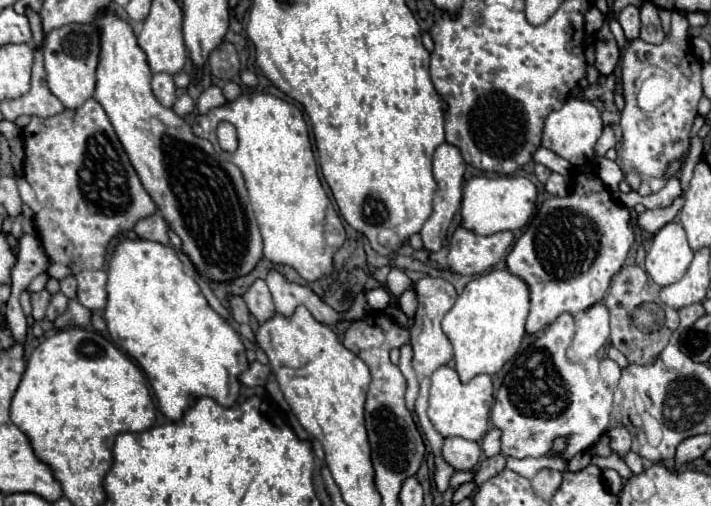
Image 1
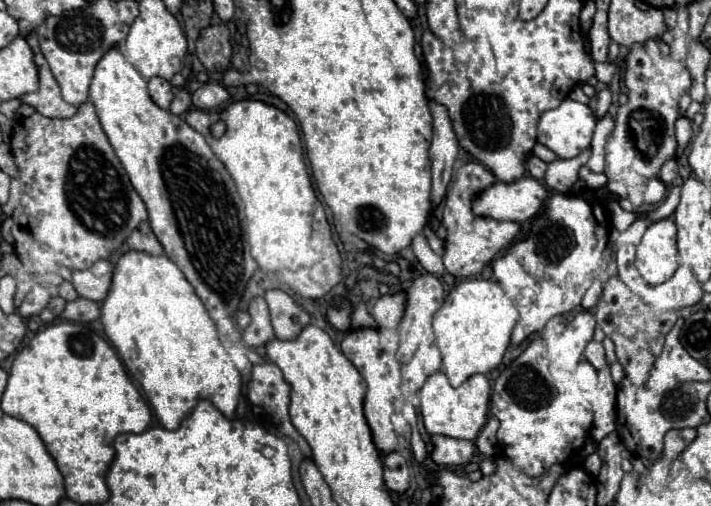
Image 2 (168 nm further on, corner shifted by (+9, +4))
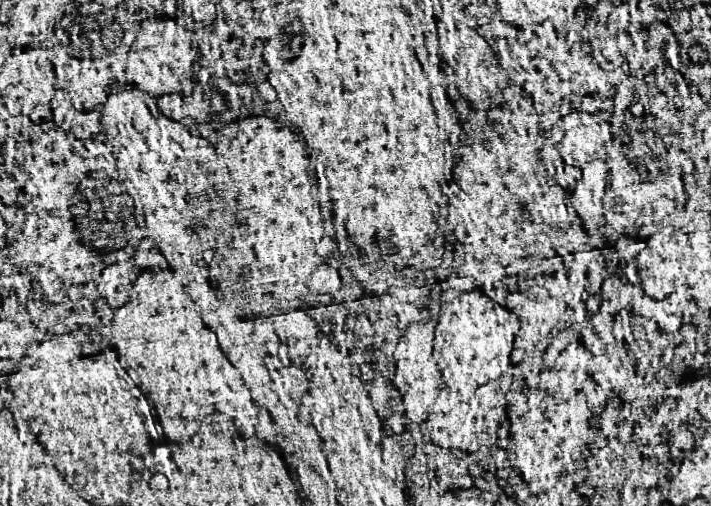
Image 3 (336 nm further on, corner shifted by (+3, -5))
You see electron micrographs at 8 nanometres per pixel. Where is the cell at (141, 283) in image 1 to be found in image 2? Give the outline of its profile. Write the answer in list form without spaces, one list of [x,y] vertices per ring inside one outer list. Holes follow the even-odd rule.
[[[129,250],[123,254],[113,272],[113,284],[107,298],[101,302],[101,322],[104,332],[121,356],[123,364],[137,385],[141,386],[156,418],[167,430],[177,430],[191,416],[199,400],[213,402],[229,420],[235,420],[235,408],[241,394],[241,374],[221,346],[215,324],[211,322],[203,302],[183,272],[165,256],[149,256]]]

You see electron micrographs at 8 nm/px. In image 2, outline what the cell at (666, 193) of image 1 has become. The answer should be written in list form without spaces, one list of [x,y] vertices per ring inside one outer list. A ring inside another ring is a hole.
[[[675,160],[665,162],[665,164],[663,164],[663,168],[661,168],[659,178],[661,178],[665,184],[671,184],[671,182],[677,178],[677,162],[675,162]]]

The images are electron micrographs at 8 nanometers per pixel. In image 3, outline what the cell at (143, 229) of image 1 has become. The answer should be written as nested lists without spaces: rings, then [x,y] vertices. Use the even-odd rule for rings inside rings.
[[[147,239],[147,241],[141,243],[141,247],[139,247],[137,255],[135,255],[135,263],[139,267],[143,267],[143,269],[155,269],[155,271],[169,269],[167,259],[159,253],[159,249],[155,247],[155,243],[151,239]]]

